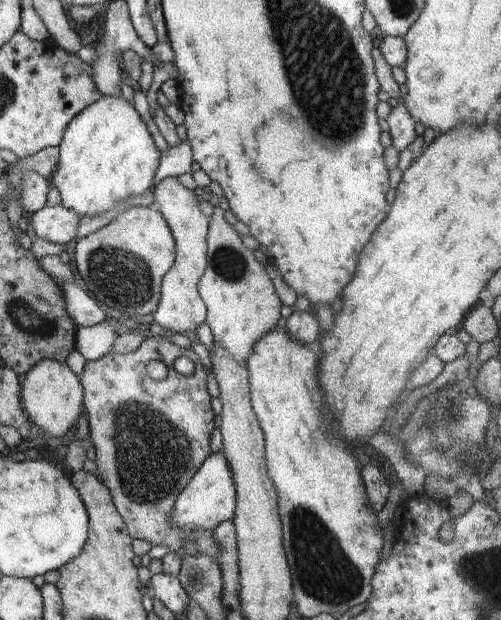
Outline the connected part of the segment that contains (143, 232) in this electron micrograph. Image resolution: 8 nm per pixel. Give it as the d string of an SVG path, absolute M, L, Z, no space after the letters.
M132 206L116 215L116 218L104 228L84 238L77 238L74 260L76 260L75 270L80 273L89 294L96 302L105 307L108 312L118 312L121 317L136 319L156 312L161 298L162 280L176 262L176 242L166 220L158 210Z

